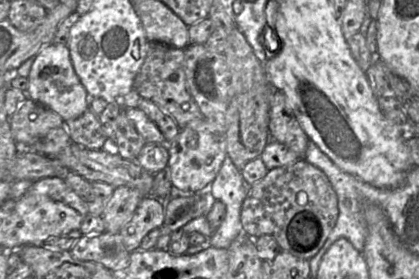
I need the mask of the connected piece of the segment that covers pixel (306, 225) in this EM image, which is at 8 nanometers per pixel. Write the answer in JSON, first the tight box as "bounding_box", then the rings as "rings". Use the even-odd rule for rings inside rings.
{"bounding_box":[243,159,338,260],"rings":[[[304,159],[268,170],[265,177],[249,187],[243,201],[243,232],[255,239],[271,235],[280,248],[291,255],[309,260],[325,243],[338,218],[337,195],[322,170]]]}

